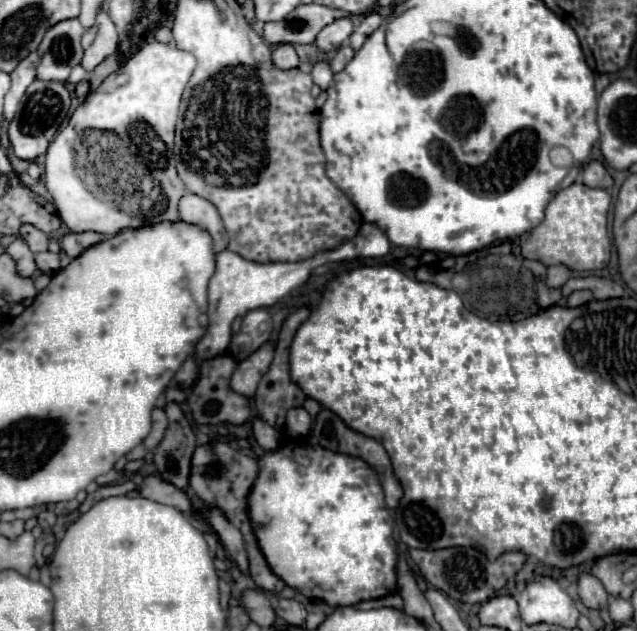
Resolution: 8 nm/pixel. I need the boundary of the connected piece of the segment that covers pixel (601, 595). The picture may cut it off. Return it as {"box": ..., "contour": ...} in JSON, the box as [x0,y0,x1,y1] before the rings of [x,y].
{"box":[578,575,608,609],"contour":[[[580,575],[578,579],[578,595],[582,603],[590,609],[608,609],[608,593],[604,585],[594,577],[594,575]]]}

